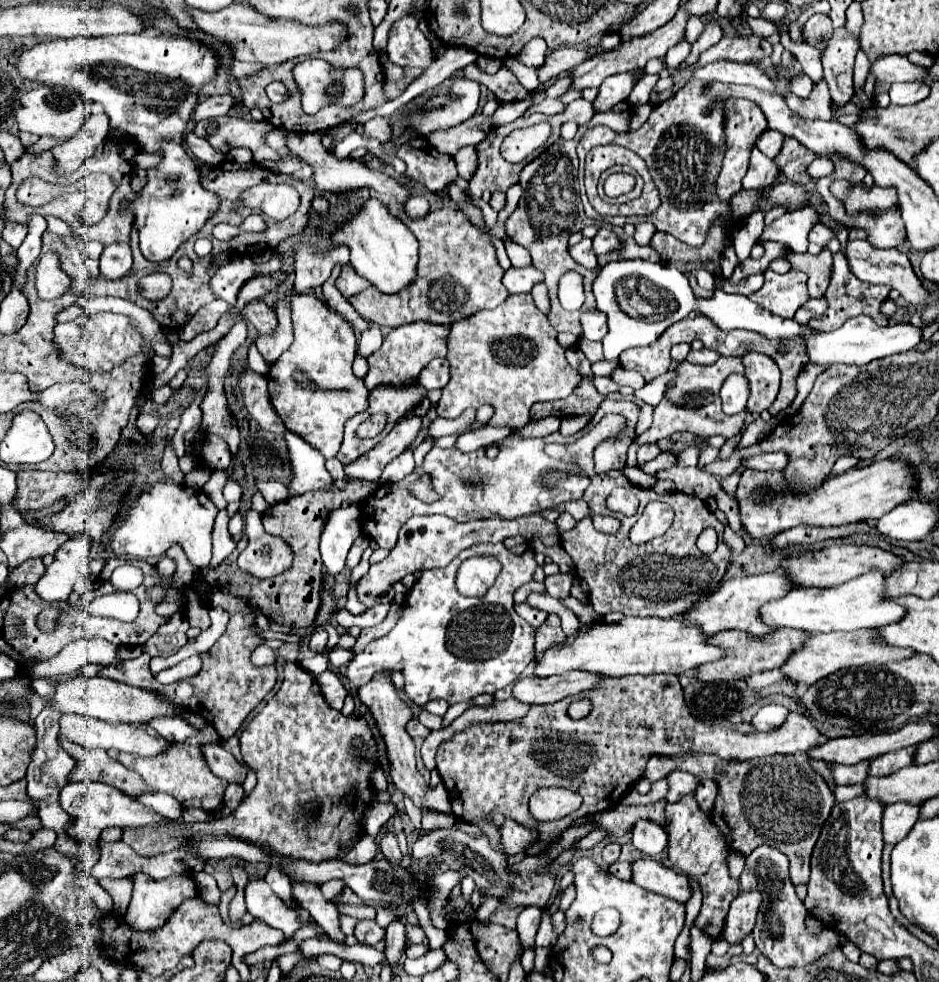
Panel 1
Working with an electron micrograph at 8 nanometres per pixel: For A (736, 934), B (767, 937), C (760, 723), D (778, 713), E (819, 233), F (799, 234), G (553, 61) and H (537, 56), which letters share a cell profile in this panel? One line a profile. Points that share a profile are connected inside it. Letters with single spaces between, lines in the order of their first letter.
A
B
C D
E
F
G
H

